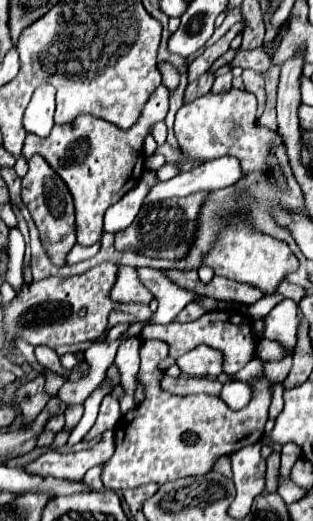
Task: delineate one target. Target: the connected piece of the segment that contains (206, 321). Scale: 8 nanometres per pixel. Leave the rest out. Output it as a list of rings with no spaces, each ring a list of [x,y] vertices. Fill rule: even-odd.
[[[209,311],[201,319],[191,323],[169,323],[169,325],[145,325],[139,333],[141,339],[159,339],[169,345],[169,357],[177,359],[183,353],[195,349],[197,345],[207,345],[225,355],[225,373],[231,375],[239,371],[243,365],[251,361],[253,355],[253,335],[251,335],[251,319],[237,311]]]

